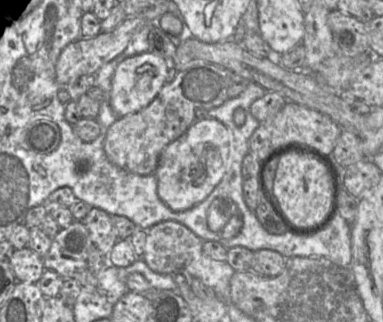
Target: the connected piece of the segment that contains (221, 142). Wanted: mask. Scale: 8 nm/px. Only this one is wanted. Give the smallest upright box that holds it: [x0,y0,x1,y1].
[155,117,231,211]

